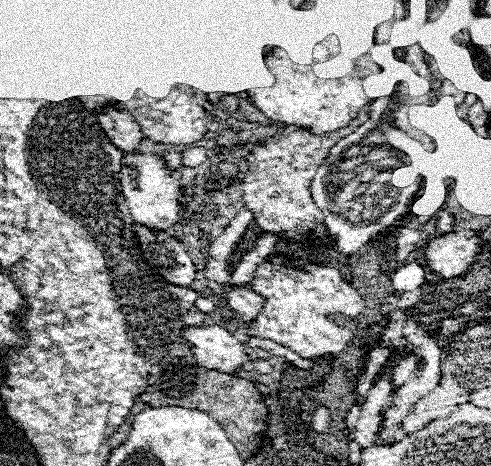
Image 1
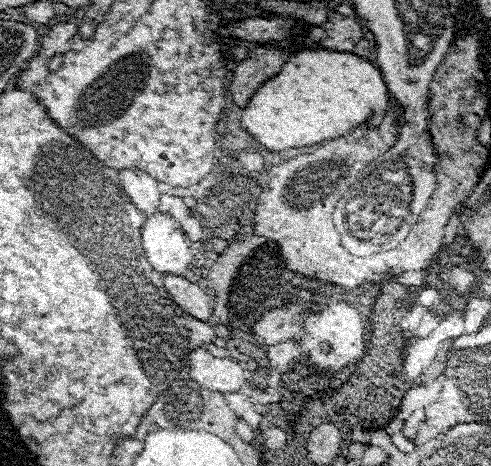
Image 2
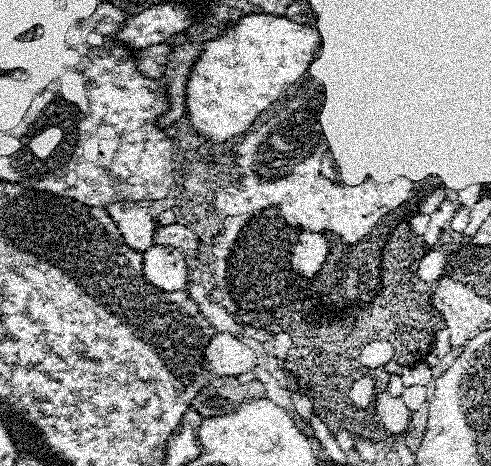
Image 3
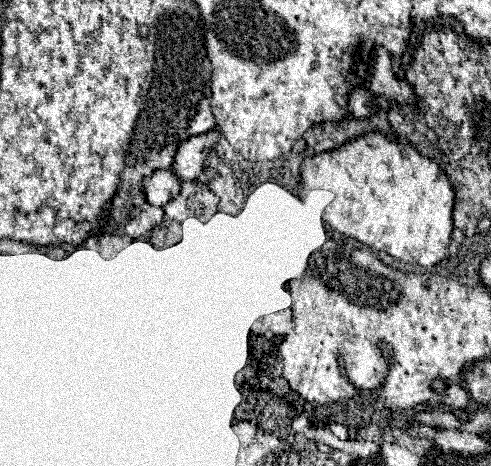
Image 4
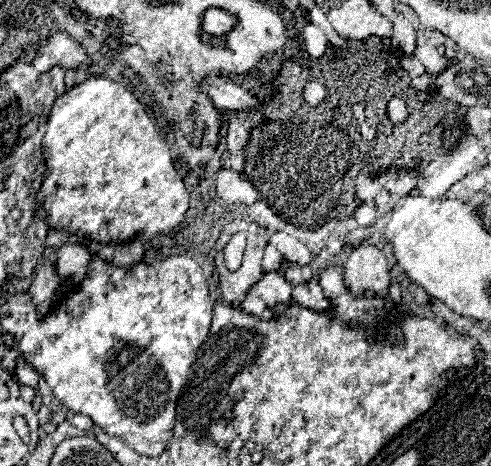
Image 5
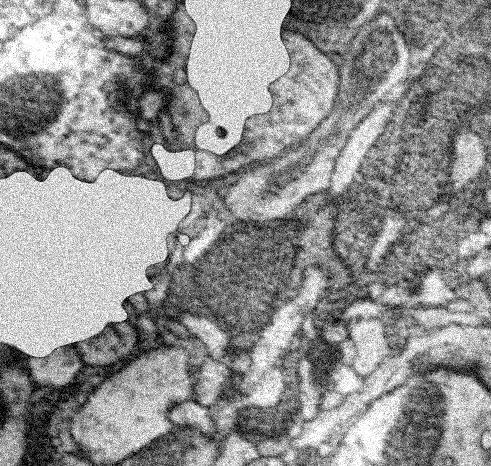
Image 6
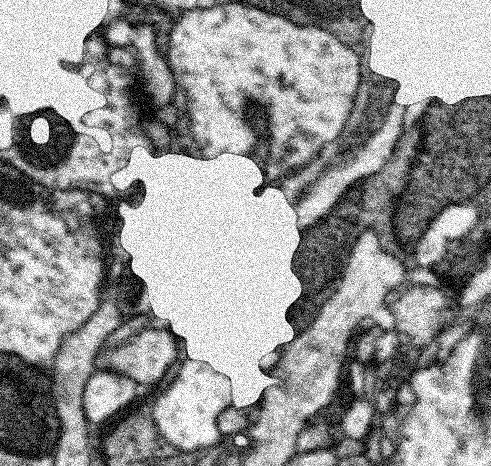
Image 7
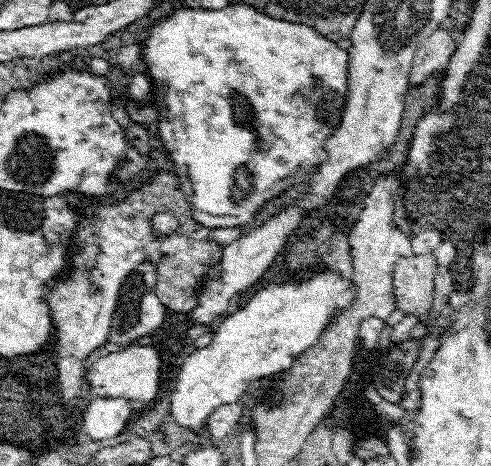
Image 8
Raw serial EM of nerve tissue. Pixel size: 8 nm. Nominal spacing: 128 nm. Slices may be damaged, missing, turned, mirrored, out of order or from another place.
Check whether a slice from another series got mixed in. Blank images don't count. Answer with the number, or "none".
none

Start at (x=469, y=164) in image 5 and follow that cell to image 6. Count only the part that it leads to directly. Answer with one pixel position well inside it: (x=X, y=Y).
(x=190, y=414)

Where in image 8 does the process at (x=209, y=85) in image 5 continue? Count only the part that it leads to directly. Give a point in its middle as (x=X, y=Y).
(x=431, y=57)

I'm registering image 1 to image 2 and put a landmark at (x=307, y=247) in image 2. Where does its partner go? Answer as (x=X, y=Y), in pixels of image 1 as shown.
(x=298, y=217)

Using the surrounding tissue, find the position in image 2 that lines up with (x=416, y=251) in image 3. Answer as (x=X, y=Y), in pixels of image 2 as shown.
(x=412, y=320)

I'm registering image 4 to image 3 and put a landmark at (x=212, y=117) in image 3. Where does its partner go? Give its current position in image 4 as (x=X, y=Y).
(x=336, y=186)

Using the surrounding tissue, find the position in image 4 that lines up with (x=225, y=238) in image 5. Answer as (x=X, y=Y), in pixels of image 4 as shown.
(x=241, y=191)

